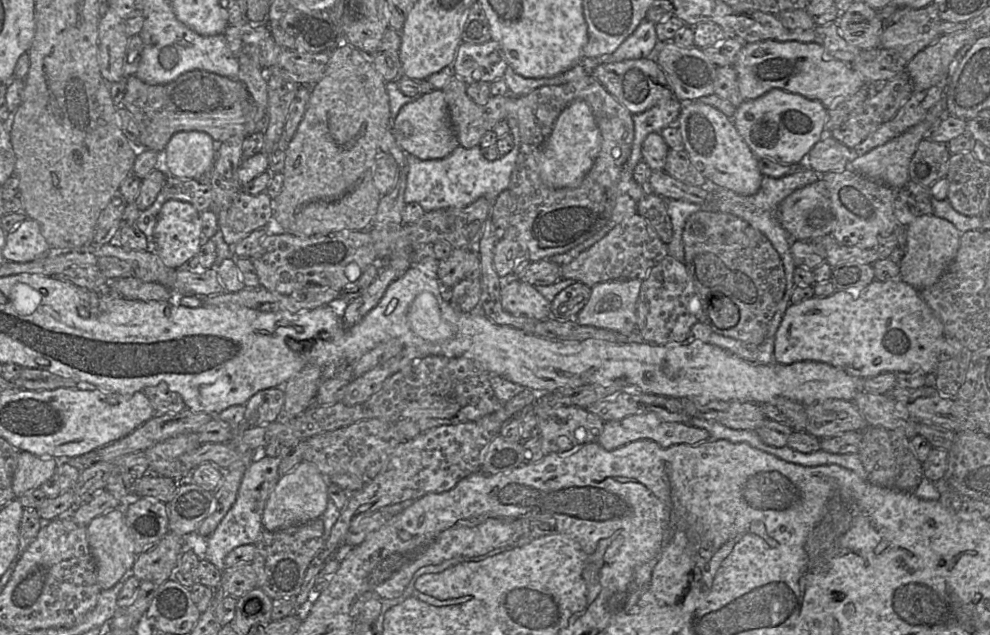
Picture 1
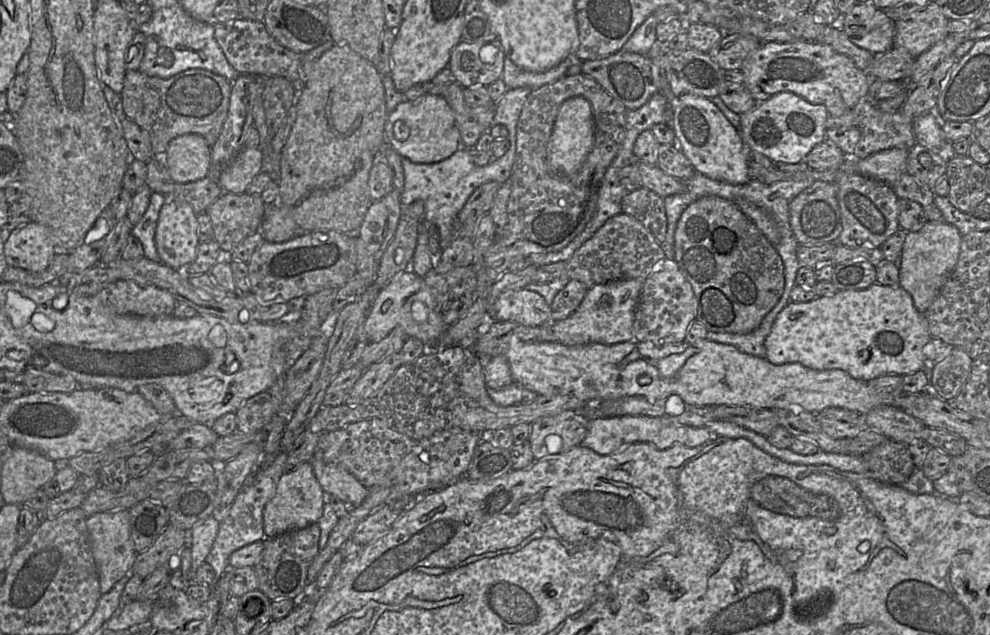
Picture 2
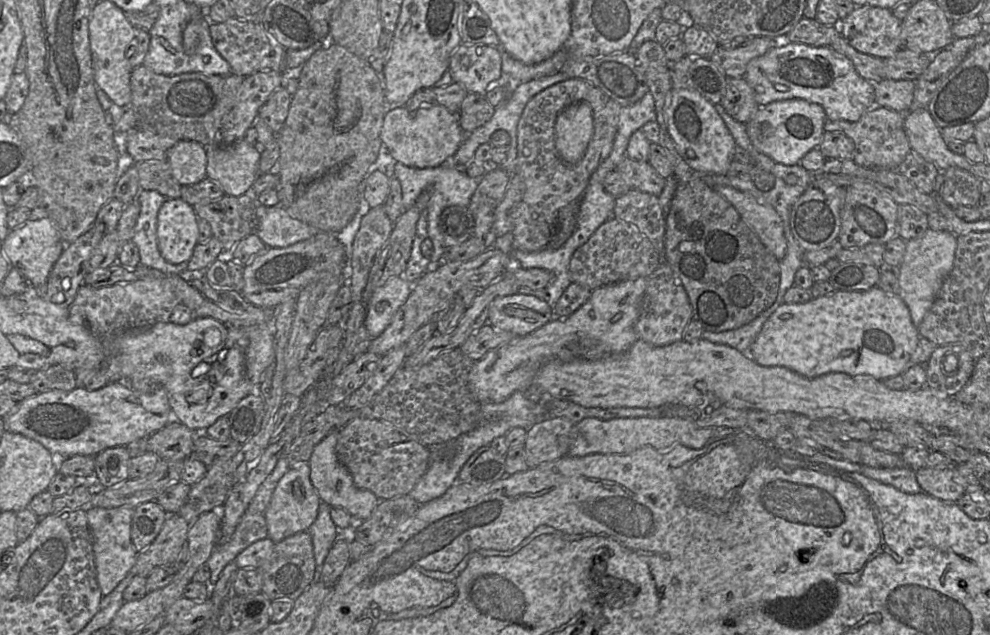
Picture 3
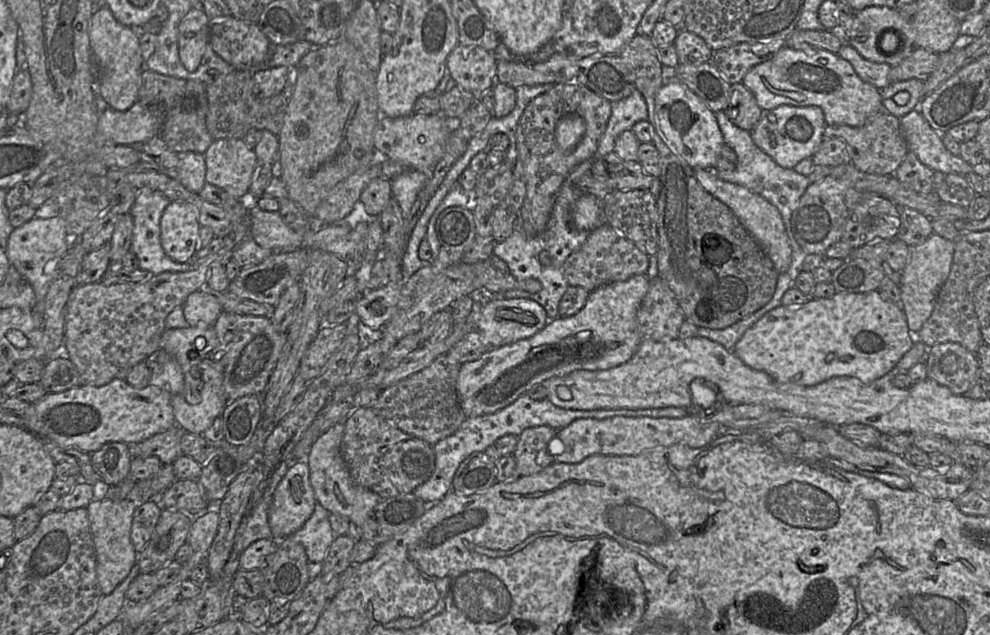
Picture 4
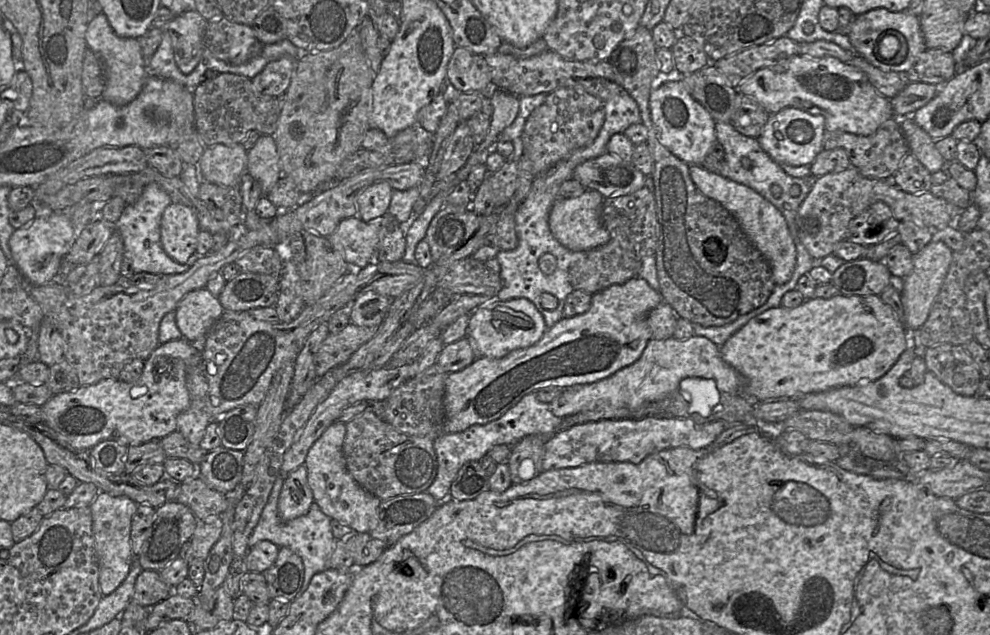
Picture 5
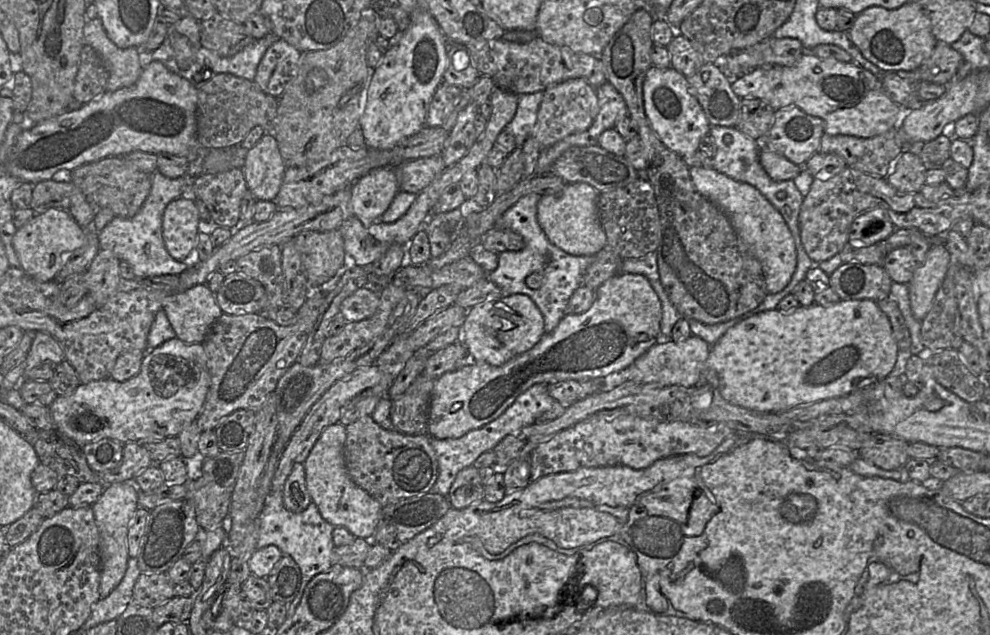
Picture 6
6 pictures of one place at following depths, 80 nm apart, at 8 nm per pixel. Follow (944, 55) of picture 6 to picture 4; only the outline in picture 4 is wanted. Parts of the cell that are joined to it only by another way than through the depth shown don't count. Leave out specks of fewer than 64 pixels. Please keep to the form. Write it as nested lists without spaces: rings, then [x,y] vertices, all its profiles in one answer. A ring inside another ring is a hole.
[[[916,47],[899,65],[891,67],[890,81],[917,79],[925,82],[937,67],[939,54]]]

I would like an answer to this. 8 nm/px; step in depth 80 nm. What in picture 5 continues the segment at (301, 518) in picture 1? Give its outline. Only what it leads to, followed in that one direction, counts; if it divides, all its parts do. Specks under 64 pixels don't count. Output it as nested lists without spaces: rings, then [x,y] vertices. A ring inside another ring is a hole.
[[[303,464],[285,476],[278,500],[278,514],[284,521],[293,520],[307,514],[313,502],[307,469]]]

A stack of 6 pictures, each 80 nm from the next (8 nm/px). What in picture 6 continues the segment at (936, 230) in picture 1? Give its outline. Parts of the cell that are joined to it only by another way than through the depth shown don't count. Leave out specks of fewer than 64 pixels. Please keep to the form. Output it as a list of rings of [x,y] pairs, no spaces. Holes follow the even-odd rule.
[[[932,245],[925,261],[918,264],[912,279],[907,283],[910,307],[917,320],[922,321],[929,312],[949,265],[950,253],[944,245]]]

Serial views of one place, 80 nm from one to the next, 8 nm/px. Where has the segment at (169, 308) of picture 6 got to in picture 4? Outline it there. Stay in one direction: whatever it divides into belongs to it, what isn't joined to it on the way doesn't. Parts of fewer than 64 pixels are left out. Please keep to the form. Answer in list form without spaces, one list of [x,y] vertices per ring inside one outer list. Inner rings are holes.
[[[206,288],[191,293],[182,309],[189,326],[213,325],[223,311],[216,293]]]

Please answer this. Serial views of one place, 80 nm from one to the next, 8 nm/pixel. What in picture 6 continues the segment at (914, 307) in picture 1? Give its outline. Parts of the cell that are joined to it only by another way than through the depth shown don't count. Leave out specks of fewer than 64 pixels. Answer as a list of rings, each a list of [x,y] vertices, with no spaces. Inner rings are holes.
[[[840,300],[830,306],[813,303],[746,318],[711,345],[706,365],[717,374],[718,391],[726,401],[753,411],[780,413],[883,380],[894,368],[898,352],[891,323],[876,301]]]

